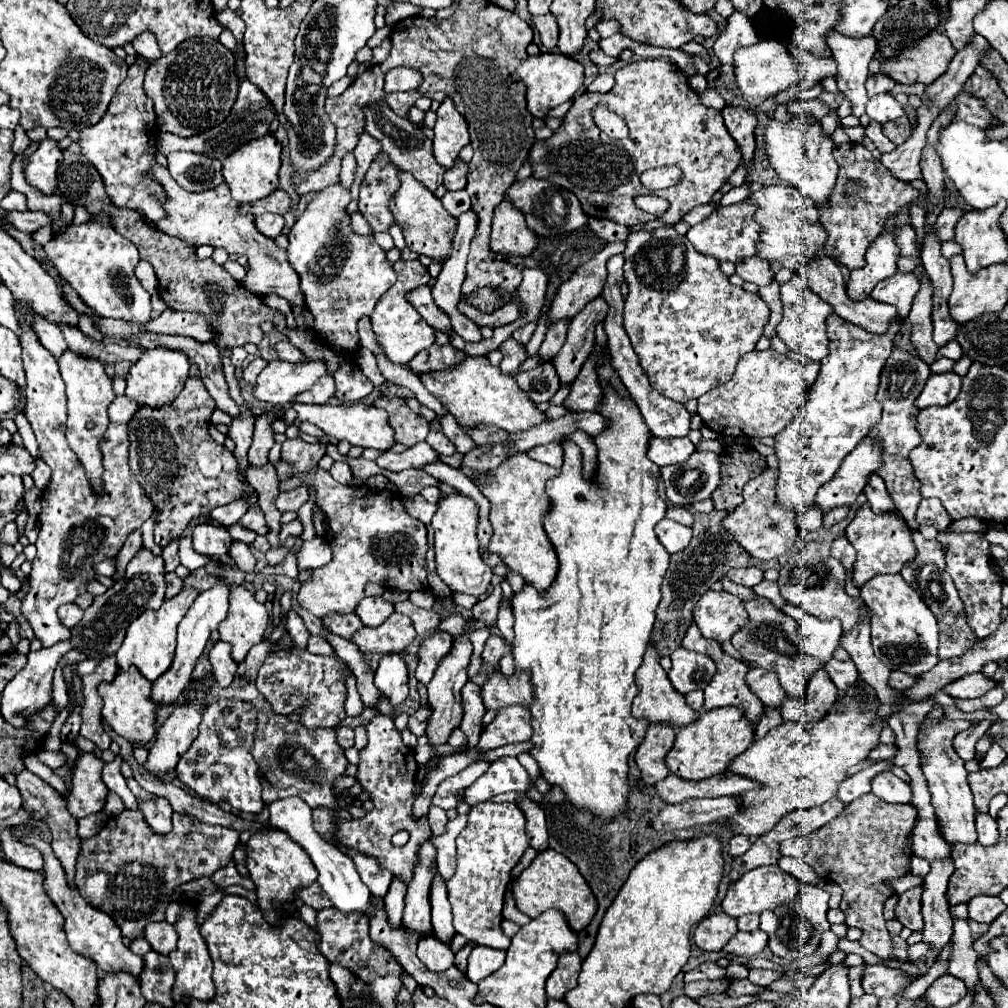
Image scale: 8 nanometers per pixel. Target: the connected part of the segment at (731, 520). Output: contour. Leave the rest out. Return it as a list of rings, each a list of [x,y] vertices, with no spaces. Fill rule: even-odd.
[[[766,468],[766,472],[762,472],[758,478],[752,478],[744,486],[744,492],[742,492],[744,502],[724,522],[728,532],[732,532],[732,536],[740,542],[740,546],[756,560],[770,560],[786,554],[794,546],[796,536],[800,534],[796,524],[798,514],[786,512],[786,508],[778,504],[774,484],[776,484],[774,468]]]

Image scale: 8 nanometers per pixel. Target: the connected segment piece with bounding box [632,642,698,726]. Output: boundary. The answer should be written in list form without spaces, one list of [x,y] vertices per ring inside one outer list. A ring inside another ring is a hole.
[[[652,642],[648,644],[644,652],[644,662],[636,672],[636,684],[640,688],[640,694],[634,698],[634,704],[632,704],[632,714],[636,718],[648,718],[650,722],[670,722],[674,726],[686,726],[698,718],[698,712],[694,712],[686,704],[684,696],[680,692],[674,692],[674,686],[670,684],[668,674],[662,670],[658,650],[654,648]]]

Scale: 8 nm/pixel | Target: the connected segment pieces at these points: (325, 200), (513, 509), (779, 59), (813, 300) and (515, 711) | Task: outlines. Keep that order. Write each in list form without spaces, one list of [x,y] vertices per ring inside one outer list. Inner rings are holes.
[[[338,184],[324,188],[308,204],[306,212],[296,220],[288,234],[288,260],[300,276],[306,306],[314,316],[314,328],[322,332],[320,340],[326,340],[326,346],[344,358],[334,380],[338,388],[336,398],[348,404],[364,400],[374,390],[372,382],[360,372],[352,356],[358,350],[356,324],[362,316],[372,314],[380,296],[396,280],[392,264],[386,260],[384,250],[374,242],[374,238],[358,236],[350,230],[350,218],[346,216],[350,200],[350,192],[342,190]]]
[[[514,454],[510,460],[490,472],[488,484],[480,488],[490,504],[490,522],[494,528],[488,552],[498,554],[510,572],[520,574],[526,584],[546,592],[558,574],[558,558],[544,530],[544,516],[550,510],[550,496],[546,496],[546,480],[558,476],[560,470],[542,462],[534,462],[526,454]]]
[[[760,40],[754,46],[740,48],[734,54],[734,82],[742,96],[748,98],[768,98],[770,94],[778,94],[800,82],[800,66],[788,54],[786,46],[776,40]]]
[[[794,272],[792,278],[780,288],[784,316],[776,328],[776,336],[794,352],[804,354],[810,360],[822,360],[828,354],[828,336],[826,336],[826,318],[832,314],[828,302],[824,302],[816,292],[810,290],[806,278],[800,272]]]
[[[522,706],[504,708],[502,712],[496,714],[494,722],[484,728],[478,748],[492,750],[512,742],[528,742],[532,738],[530,720],[532,720],[530,712],[526,712]]]

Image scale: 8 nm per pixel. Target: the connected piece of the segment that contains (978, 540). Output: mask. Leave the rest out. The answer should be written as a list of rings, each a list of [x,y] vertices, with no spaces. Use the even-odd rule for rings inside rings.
[[[950,530],[946,532],[938,532],[938,542],[948,544],[948,552],[946,552],[946,572],[952,576],[956,590],[966,606],[966,622],[970,624],[970,628],[974,630],[974,634],[978,636],[978,640],[988,638],[990,634],[994,634],[1002,622],[1000,618],[1000,590],[1002,590],[1002,576],[998,576],[990,564],[990,550],[988,550],[988,542],[982,538],[982,534],[952,534]]]

